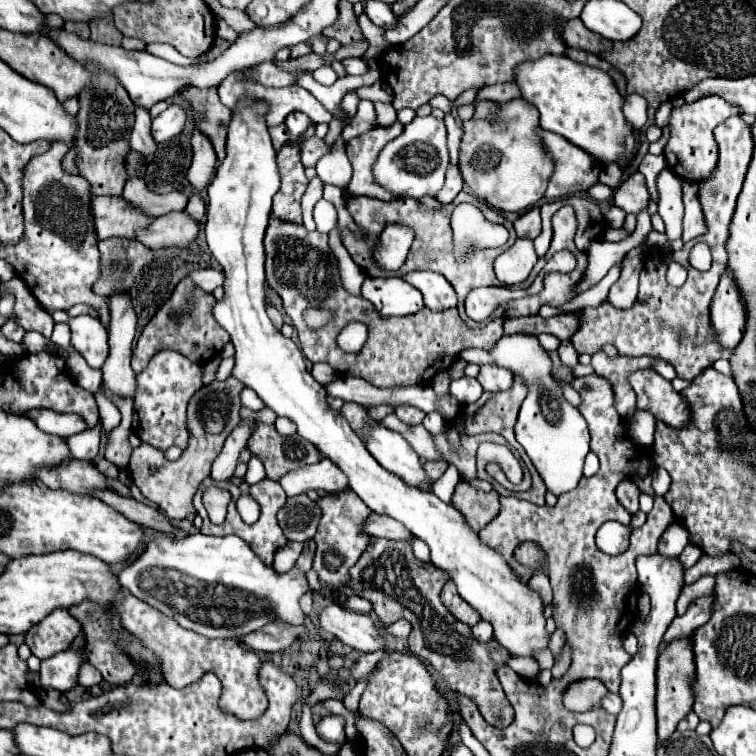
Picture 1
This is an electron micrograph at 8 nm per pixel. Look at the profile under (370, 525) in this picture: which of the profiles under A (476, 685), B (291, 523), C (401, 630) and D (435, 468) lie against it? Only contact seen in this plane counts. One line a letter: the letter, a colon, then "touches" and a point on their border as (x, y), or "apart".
A: touches (390, 539)
B: apart
C: apart
D: apart

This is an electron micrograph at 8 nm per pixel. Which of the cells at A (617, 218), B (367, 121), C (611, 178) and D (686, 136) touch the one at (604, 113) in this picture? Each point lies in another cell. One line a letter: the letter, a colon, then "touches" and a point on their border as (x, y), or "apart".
A: apart
B: apart
C: touches (611, 163)
D: apart

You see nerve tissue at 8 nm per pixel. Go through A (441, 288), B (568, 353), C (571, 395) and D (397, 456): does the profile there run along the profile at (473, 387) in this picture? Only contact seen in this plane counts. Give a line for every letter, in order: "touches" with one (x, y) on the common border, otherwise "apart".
A: apart
B: apart
C: apart
D: apart

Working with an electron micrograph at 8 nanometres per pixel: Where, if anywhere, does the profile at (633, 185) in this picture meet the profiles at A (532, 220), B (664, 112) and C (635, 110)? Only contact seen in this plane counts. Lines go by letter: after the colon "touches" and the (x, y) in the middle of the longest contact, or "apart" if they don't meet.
A: apart
B: apart
C: apart

